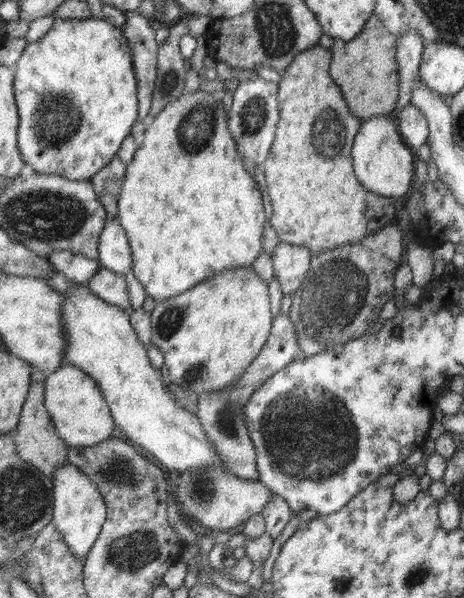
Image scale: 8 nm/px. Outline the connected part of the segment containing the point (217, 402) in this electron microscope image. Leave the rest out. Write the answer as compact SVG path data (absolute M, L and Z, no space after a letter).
M279 314L272 319L272 328L265 346L259 351L257 358L229 386L212 393L202 394L197 401L197 413L202 429L208 441L215 447L222 464L237 478L252 480L259 478L256 469L256 450L245 426L244 408L251 395L268 378L285 368L290 362L300 357L297 346L297 334L288 314Z

